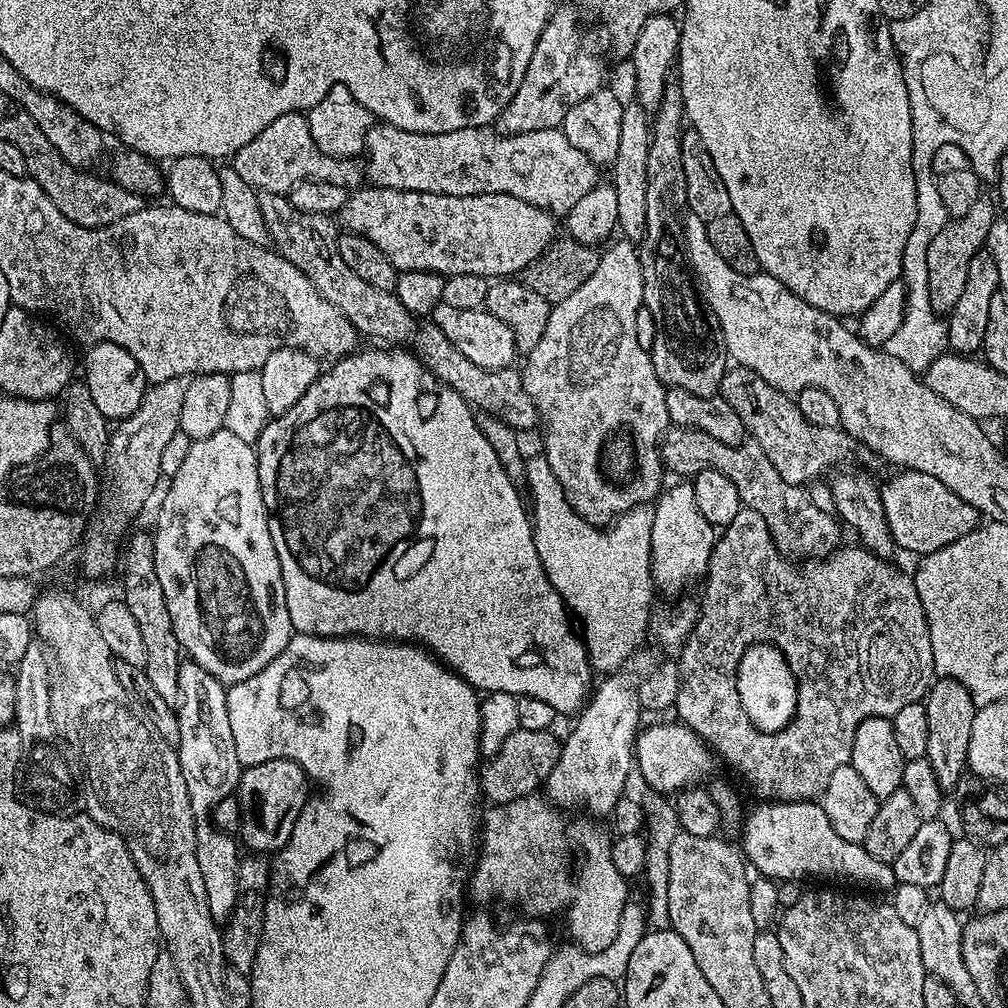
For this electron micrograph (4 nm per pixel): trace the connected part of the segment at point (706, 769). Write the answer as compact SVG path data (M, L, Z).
M679 722L672 724L652 724L643 729L636 737L634 764L638 776L645 780L651 791L661 794L675 794L682 788L699 785L718 764L717 757L706 741Z

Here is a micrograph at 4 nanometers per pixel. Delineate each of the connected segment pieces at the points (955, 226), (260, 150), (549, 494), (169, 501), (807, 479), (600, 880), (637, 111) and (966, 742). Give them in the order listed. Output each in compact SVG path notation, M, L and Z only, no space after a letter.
M981 198L966 210L966 214L953 216L942 226L940 233L930 242L930 250L926 250L926 271L932 310L937 314L951 312L954 302L962 298L962 289L966 286L966 273L970 270L970 262L974 254L978 254L987 245L990 226L998 219L998 208L987 198Z
M291 112L282 114L282 118L274 118L274 122L270 122L262 134L258 134L258 138L246 142L246 146L242 146L242 150L238 150L230 160L231 168L257 192L285 194L303 180L334 182L334 186L355 190L361 187L366 176L365 169L361 165L359 168L356 163L352 158L322 154L310 138L310 126L304 112Z
M542 454L527 457L523 483L528 484L526 496L534 517L532 536L536 540L538 558L546 570L546 578L550 578L554 590L558 590L569 613L578 621L578 628L588 651L588 661L592 663L593 669L600 674L619 673L623 669L620 667L635 654L636 647L643 642L648 628L650 632L648 611L652 608L652 592L654 593L650 546L652 508L631 508L605 528L590 524L569 506L558 478L554 478L554 470L550 470L550 464Z
M222 427L210 438L194 440L190 450L186 453L186 459L178 469L178 474L170 478L172 484L164 501L160 504L160 513L156 516L156 532L154 531L154 566L158 570L158 578L162 582L162 594L166 594L166 606L170 609L170 622L174 622L174 634L178 634L178 642L181 649L195 662L202 666L202 670L210 670L214 678L221 680L225 686L231 686L258 674L282 650L288 641L292 639L292 623L290 614L286 610L286 590L282 582L282 566L278 562L278 550L274 550L274 538L270 538L270 526L268 525L268 511L262 498L262 490L258 482L258 466L256 465L256 449L253 445L242 442L235 434L230 434L228 428Z
M729 367L718 394L730 402L738 418L742 418L742 426L751 443L762 446L762 454L774 462L774 470L778 470L786 482L807 486L819 481L833 471L832 464L846 459L852 452L854 441L843 428L812 425L802 416L789 393L770 386L770 382L766 382L766 378L758 378L754 370Z
M533 794L530 796L523 796L514 802L506 802L505 804L493 804L487 810L488 813L483 813L482 819L478 824L478 855L476 863L470 873L470 896L476 900L488 900L491 896L497 896L500 900L520 900L520 904L525 908L527 915L532 918L548 918L551 912L556 912L559 908L568 908L564 912L564 916L568 919L568 932L573 941L579 944L582 948L587 948L589 952L597 952L606 946L610 946L610 942L614 942L614 934L618 934L618 926L622 922L622 914L624 907L630 903L630 896L628 896L629 881L620 873L618 866L614 866L612 861L612 846L610 843L610 836L607 836L600 828L591 828L588 824L576 824L572 828L572 840L576 843L576 873L573 874L569 880L564 880L564 820L561 809L553 806L547 799L541 798L539 795Z
M635 102L625 103L622 110L622 135L618 141L618 154L610 168L612 171L610 183L618 194L618 228L621 233L624 231L623 239L628 242L639 242L646 235L650 211L646 202L648 193L646 162L648 161L648 146L651 142L650 118L643 106Z
M940 678L928 690L923 701L926 719L930 725L930 738L926 742L926 758L938 778L938 786L949 790L966 776L968 751L970 750L970 730L974 726L977 704L972 700L972 692L962 686L962 682Z

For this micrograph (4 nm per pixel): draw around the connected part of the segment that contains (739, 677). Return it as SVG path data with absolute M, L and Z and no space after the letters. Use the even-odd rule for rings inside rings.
M752 644L746 649L736 671L736 689L740 708L758 730L780 732L796 714L796 679L784 655L772 644Z

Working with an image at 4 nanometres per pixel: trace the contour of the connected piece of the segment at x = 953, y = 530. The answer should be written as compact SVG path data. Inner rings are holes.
M911 470L897 471L893 480L883 481L880 498L897 549L927 554L950 546L978 527L978 514L970 502L962 502L954 490L942 486L938 478Z

